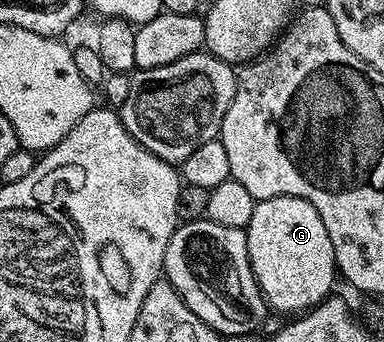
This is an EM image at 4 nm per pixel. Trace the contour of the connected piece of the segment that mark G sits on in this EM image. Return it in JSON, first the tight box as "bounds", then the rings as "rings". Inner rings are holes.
{"bounds":[245,195,337,317],"rings":[[[292,195],[260,199],[255,204],[253,217],[245,230],[253,277],[272,312],[280,311],[281,314],[287,315],[283,317],[306,313],[332,294],[331,286],[334,285],[335,279],[337,280],[333,241],[329,241],[325,224],[321,221],[321,217],[317,217],[317,209],[313,209],[309,201]]]}

